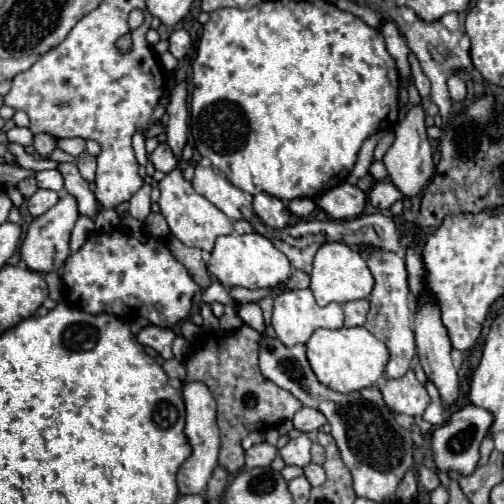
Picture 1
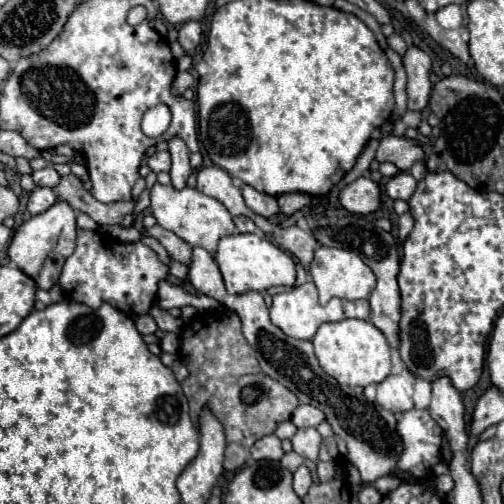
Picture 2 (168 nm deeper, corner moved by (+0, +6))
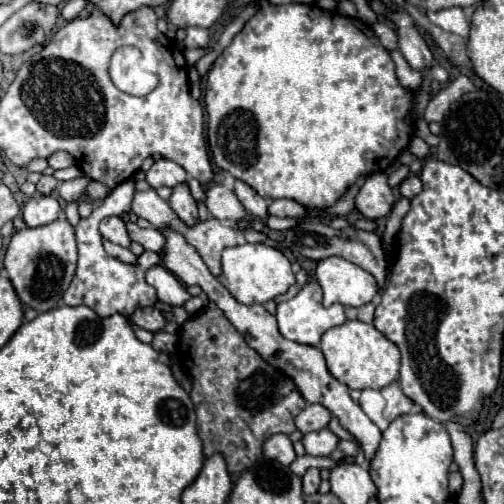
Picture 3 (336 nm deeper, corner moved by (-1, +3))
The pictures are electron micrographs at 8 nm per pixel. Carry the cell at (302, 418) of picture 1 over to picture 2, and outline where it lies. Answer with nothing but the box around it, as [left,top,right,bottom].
[291,405,325,427]

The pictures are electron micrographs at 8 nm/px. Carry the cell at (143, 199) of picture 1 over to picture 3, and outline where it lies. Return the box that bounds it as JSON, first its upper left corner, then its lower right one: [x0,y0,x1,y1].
[100,216,130,246]

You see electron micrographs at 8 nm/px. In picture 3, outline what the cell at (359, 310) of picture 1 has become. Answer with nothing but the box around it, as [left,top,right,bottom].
[346,302,376,324]

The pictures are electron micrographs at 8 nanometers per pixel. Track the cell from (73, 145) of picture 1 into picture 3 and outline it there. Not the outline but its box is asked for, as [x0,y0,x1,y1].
[48,152,76,170]

